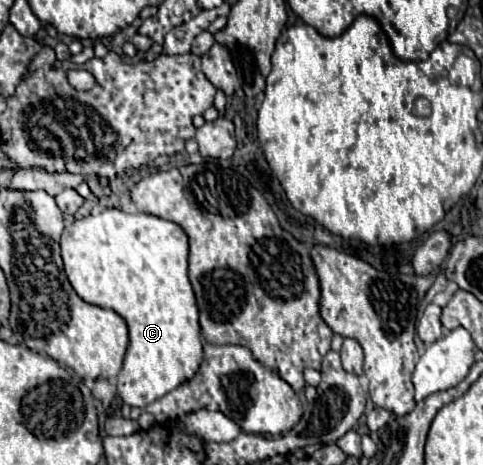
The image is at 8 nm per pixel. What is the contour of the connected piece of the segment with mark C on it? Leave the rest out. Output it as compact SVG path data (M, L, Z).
M105 209L65 227L61 235L61 257L65 273L83 301L113 309L127 321L131 343L117 379L117 395L123 403L131 407L145 407L193 379L203 361L203 341L199 309L187 275L189 239L177 223L145 213L131 215L121 209Z

